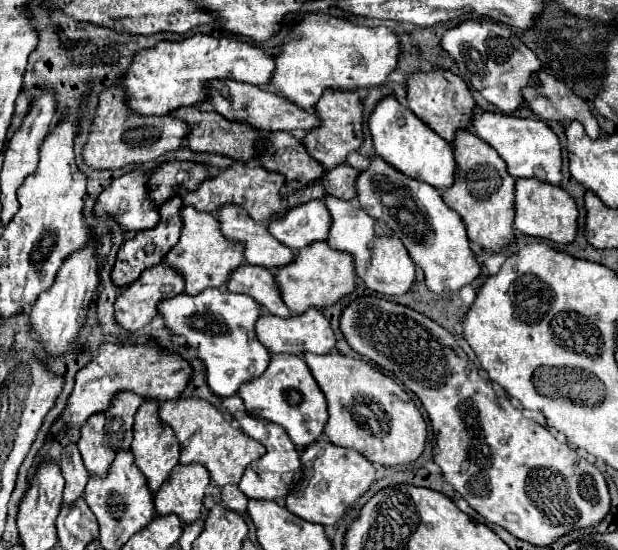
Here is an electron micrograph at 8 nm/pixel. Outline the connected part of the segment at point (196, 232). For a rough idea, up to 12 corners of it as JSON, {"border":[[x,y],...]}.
{"border":[[184,205],[164,265],[184,293],[226,285],[244,263],[216,215]]}

